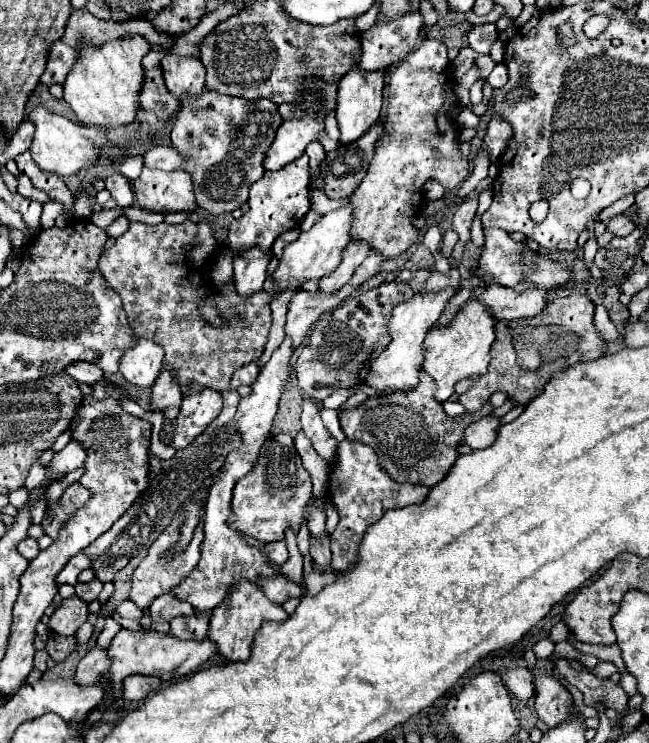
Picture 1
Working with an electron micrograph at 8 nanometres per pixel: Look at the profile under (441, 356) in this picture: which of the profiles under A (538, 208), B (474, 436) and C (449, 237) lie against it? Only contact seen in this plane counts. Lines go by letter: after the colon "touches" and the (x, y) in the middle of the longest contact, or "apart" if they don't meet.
A: apart
B: apart
C: apart

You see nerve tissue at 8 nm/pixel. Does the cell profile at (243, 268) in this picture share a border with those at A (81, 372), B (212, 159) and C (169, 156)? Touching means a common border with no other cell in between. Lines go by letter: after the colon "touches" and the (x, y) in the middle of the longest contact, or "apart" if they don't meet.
A: apart
B: apart
C: apart

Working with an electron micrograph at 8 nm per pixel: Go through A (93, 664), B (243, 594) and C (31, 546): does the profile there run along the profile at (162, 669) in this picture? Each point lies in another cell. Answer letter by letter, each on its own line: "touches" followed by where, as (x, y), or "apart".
A: touches (110, 664)
B: touches (214, 642)
C: apart

